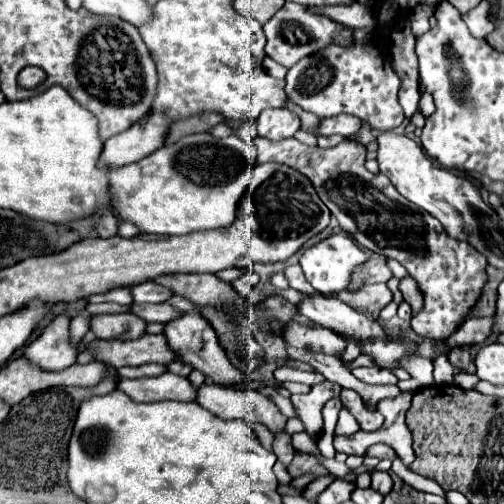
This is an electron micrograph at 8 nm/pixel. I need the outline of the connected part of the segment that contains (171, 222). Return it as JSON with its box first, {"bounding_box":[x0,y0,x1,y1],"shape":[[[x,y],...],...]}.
{"bounding_box":[108,134,256,236],"shape":[[[190,134],[172,146],[162,146],[148,158],[108,172],[114,212],[122,222],[132,222],[144,234],[182,236],[232,224],[236,208],[248,188],[256,148],[238,136],[214,138]]]}

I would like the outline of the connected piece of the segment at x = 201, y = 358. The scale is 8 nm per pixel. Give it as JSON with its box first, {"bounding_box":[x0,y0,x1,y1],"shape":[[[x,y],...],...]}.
{"bounding_box":[162,312,244,386],"shape":[[[198,312],[184,314],[184,316],[168,322],[164,326],[164,332],[162,334],[168,340],[168,346],[178,354],[178,360],[190,364],[194,370],[200,370],[204,376],[212,378],[212,382],[228,386],[228,384],[236,384],[236,382],[242,382],[244,380],[244,374],[230,364],[228,356],[226,356],[225,351],[218,344],[216,332],[210,328],[210,324]]]}

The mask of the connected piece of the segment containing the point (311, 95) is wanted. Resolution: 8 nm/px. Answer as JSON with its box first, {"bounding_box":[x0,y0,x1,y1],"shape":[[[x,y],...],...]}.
{"bounding_box":[286,20,404,130],"shape":[[[378,20],[374,28],[352,28],[350,46],[330,44],[296,62],[286,74],[286,94],[302,110],[320,118],[344,112],[368,122],[376,130],[394,130],[404,122],[404,112],[398,104],[400,78],[392,68],[388,48],[390,28],[382,26]]]}

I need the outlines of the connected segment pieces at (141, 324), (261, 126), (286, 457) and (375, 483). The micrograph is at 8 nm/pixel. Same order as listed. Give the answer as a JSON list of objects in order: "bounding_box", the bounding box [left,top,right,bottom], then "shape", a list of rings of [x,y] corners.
[{"bounding_box":[88,314,146,340],"shape":[[[98,314],[98,316],[88,316],[90,318],[90,330],[96,334],[96,338],[102,340],[112,340],[112,338],[122,338],[122,340],[134,340],[136,336],[144,334],[146,322],[140,320],[136,314]]]},{"bounding_box":[258,108,300,140],"shape":[[[272,108],[264,110],[258,118],[258,136],[268,140],[284,140],[292,138],[294,132],[300,128],[300,118],[288,108]]]},{"bounding_box":[274,432,296,468],"shape":[[[282,432],[282,434],[278,434],[278,436],[274,438],[274,454],[276,454],[278,460],[284,464],[284,468],[290,466],[292,458],[294,458],[294,452],[296,452],[296,450],[294,450],[292,444],[290,444],[290,434]]]},{"bounding_box":[372,470,392,496],"shape":[[[374,470],[372,472],[372,488],[376,488],[376,490],[380,490],[384,496],[392,490],[392,478],[390,478],[390,474],[388,472],[378,472],[378,470]]]}]

